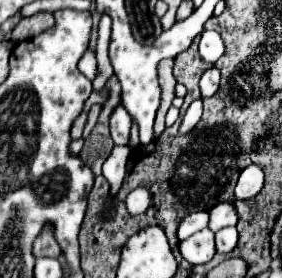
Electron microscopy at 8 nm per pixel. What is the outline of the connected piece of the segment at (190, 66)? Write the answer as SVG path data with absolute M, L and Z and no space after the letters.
M196 36L194 42L192 42L192 46L190 46L186 52L182 52L182 54L178 54L178 56L174 58L173 74L180 84L184 84L184 86L188 88L188 94L186 94L184 104L182 104L182 108L180 108L180 116L184 116L184 112L186 112L186 108L190 106L192 100L200 98L198 80L200 80L202 72L212 66L212 64L208 64L208 62L204 62L204 60L200 58L200 54L198 54L198 40L200 40L200 38Z

